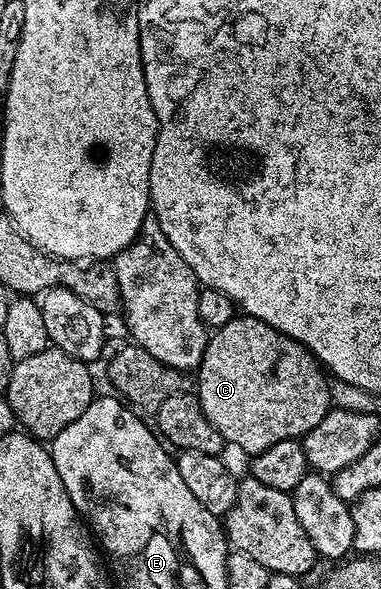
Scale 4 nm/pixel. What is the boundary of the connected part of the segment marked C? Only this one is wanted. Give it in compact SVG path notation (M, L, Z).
M244 313L238 314L227 321L227 325L216 328L210 334L209 344L203 353L200 367L196 368L196 375L195 394L207 421L219 429L230 448L238 447L246 451L249 457L271 449L271 445L279 441L301 439L311 429L315 429L315 425L319 425L331 409L331 379L325 368L318 363L317 357L276 327Z

